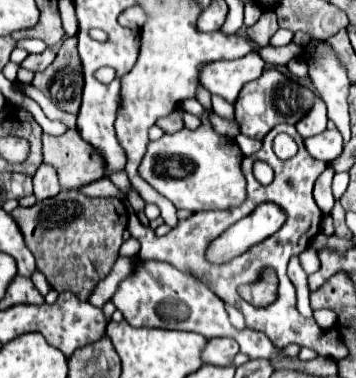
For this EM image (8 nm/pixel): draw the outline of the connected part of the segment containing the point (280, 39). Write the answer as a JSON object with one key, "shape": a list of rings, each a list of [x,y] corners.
{"shape":[[[278,29],[278,31],[274,33],[274,37],[270,39],[270,47],[284,47],[284,45],[292,43],[292,37],[294,37],[294,33],[292,33],[292,31]]]}

